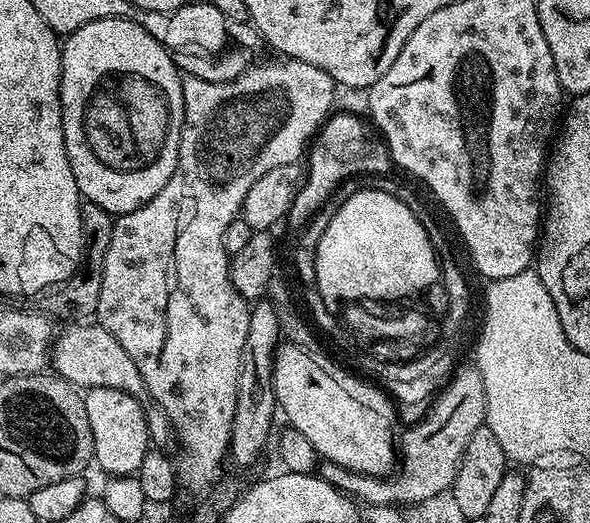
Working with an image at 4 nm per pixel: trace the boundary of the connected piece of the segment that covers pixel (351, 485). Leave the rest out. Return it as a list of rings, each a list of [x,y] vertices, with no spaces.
[[[456,368],[451,380],[439,390],[429,408],[431,410],[412,429],[405,430],[398,438],[397,468],[390,475],[374,477],[335,465],[332,461],[323,461],[318,466],[318,476],[356,502],[364,501],[367,507],[410,507],[425,499],[433,499],[433,495],[448,492],[455,482],[461,455],[469,439],[473,439],[473,431],[484,428],[487,420],[485,385],[479,370]]]

